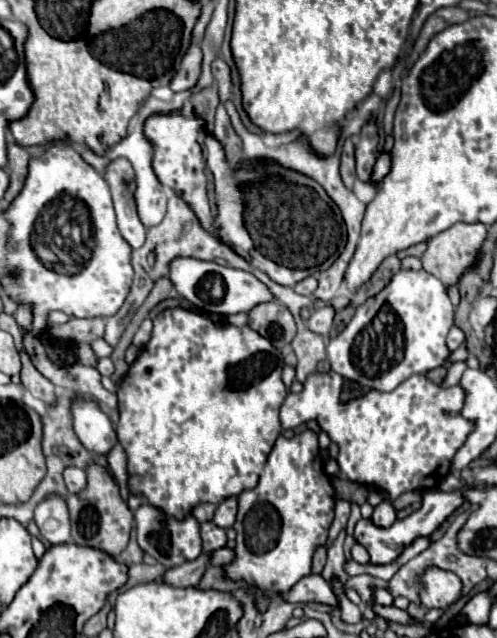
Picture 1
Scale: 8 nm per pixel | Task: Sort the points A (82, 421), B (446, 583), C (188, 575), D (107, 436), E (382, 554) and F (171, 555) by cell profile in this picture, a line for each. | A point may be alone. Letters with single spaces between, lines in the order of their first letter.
A D
B
C
E
F

